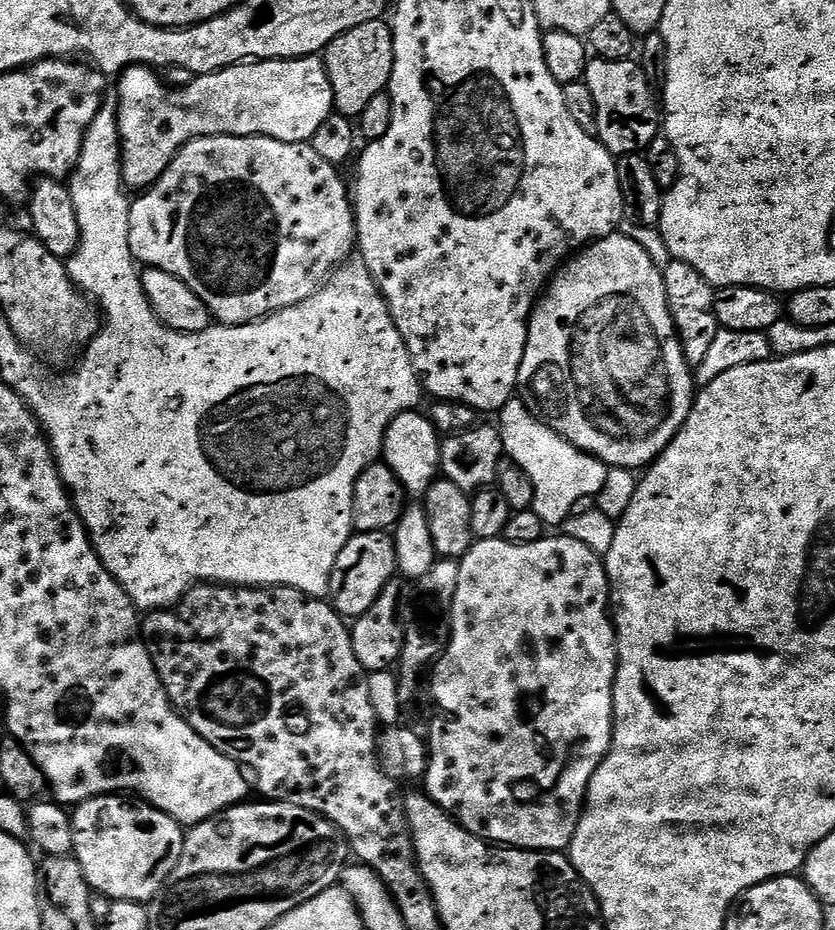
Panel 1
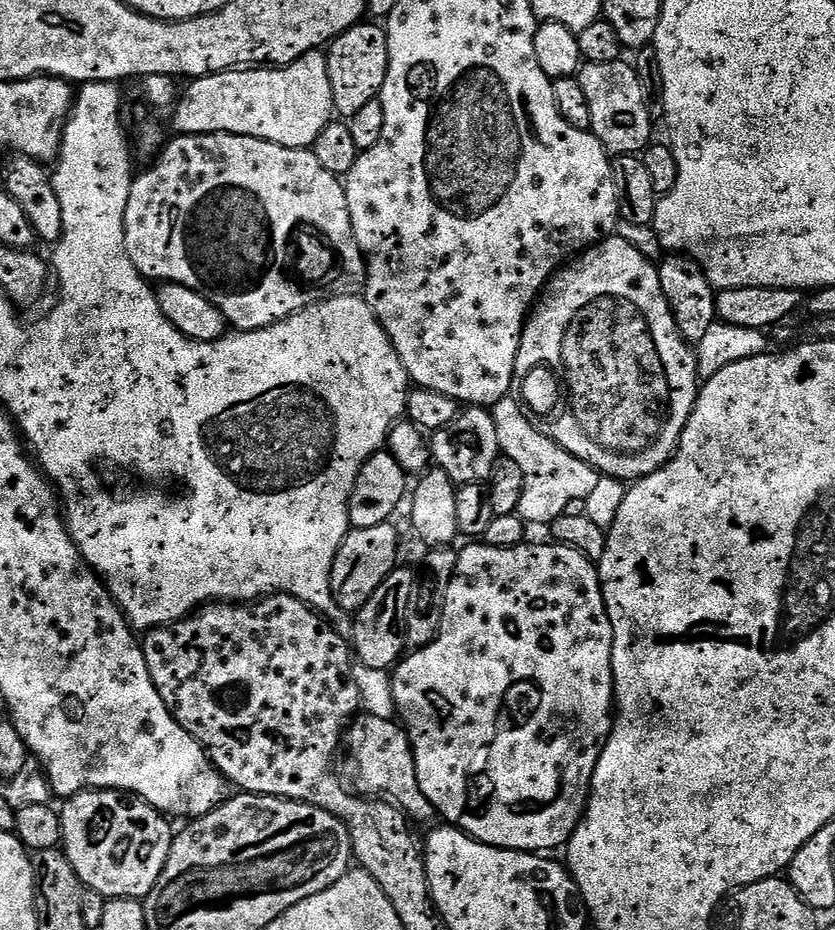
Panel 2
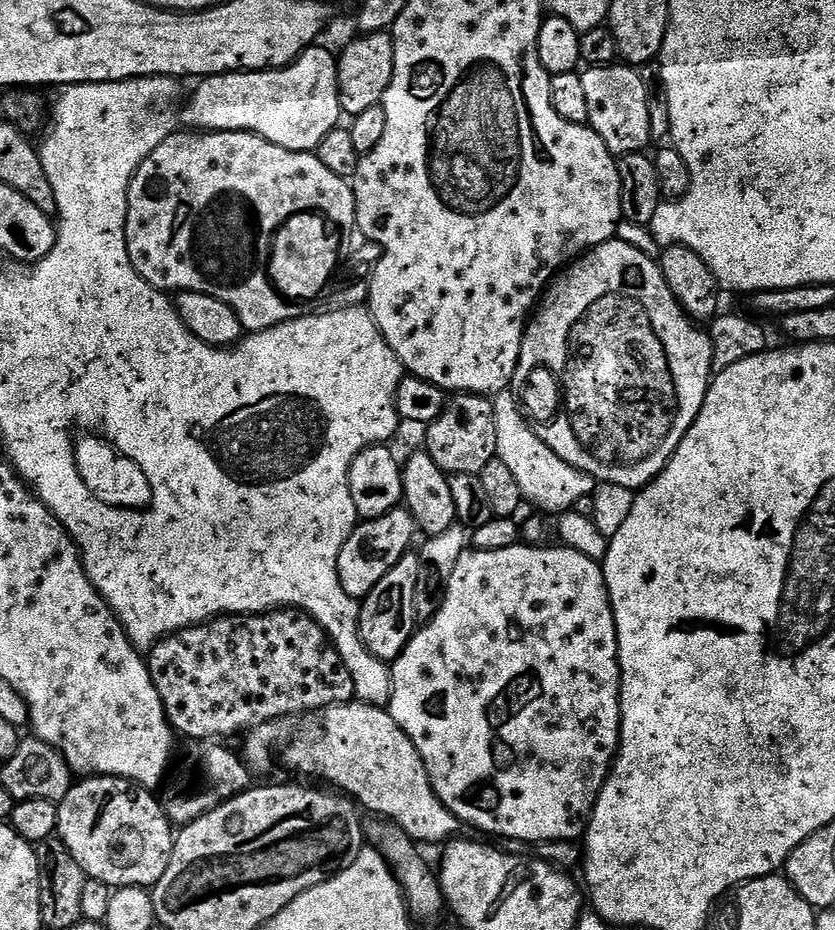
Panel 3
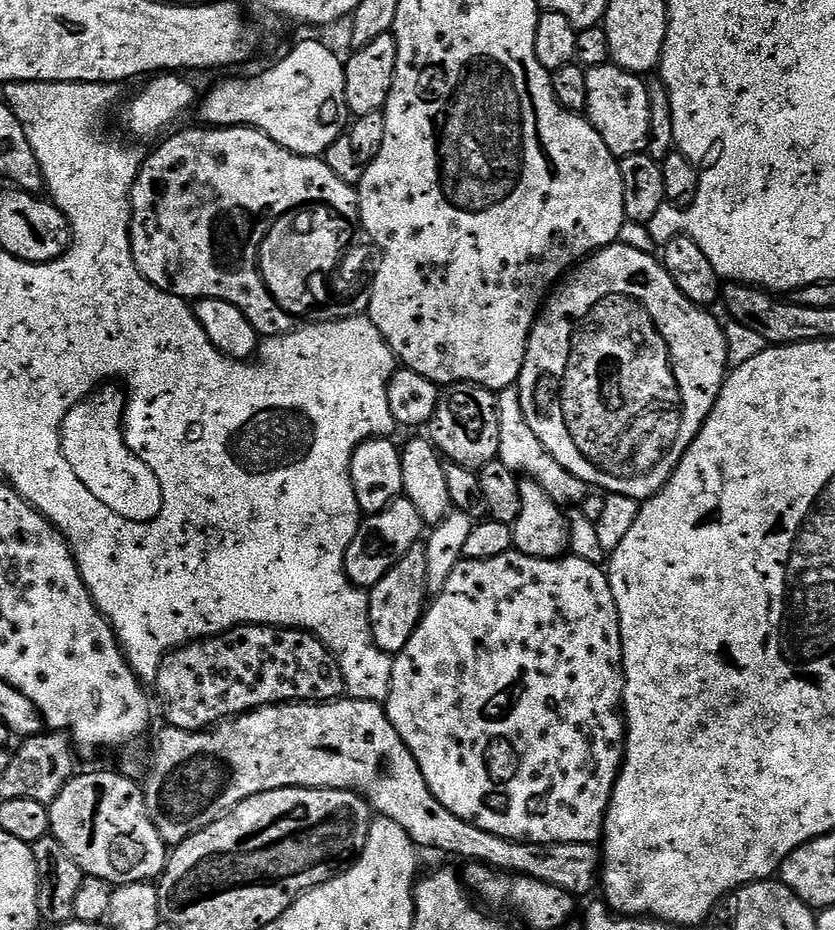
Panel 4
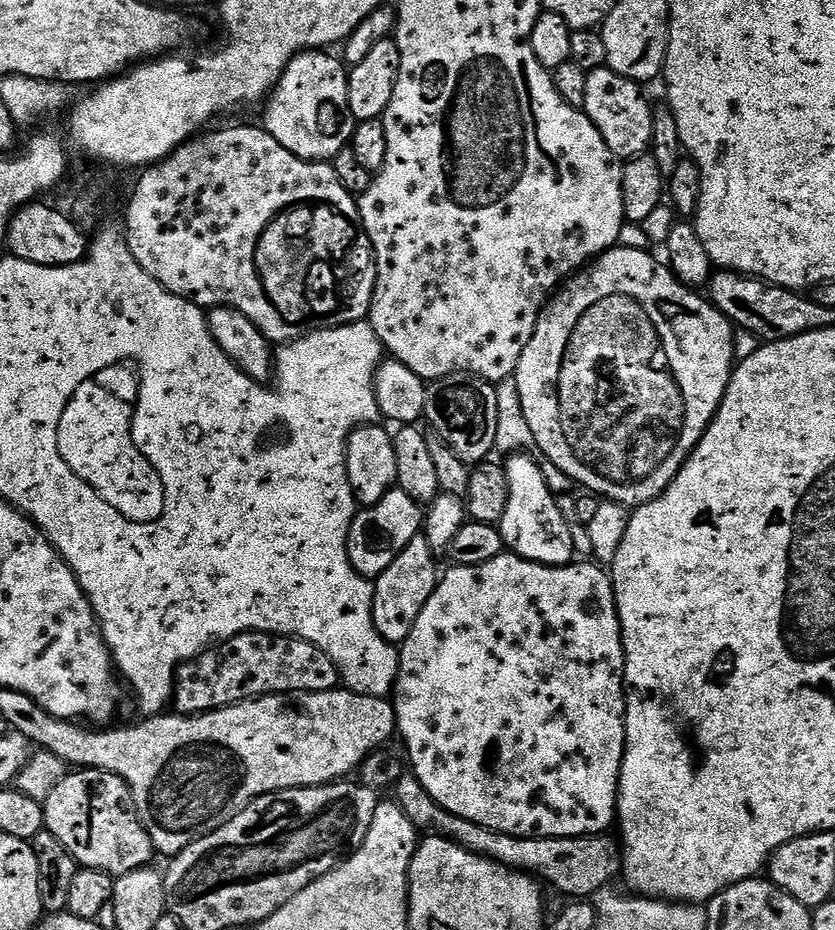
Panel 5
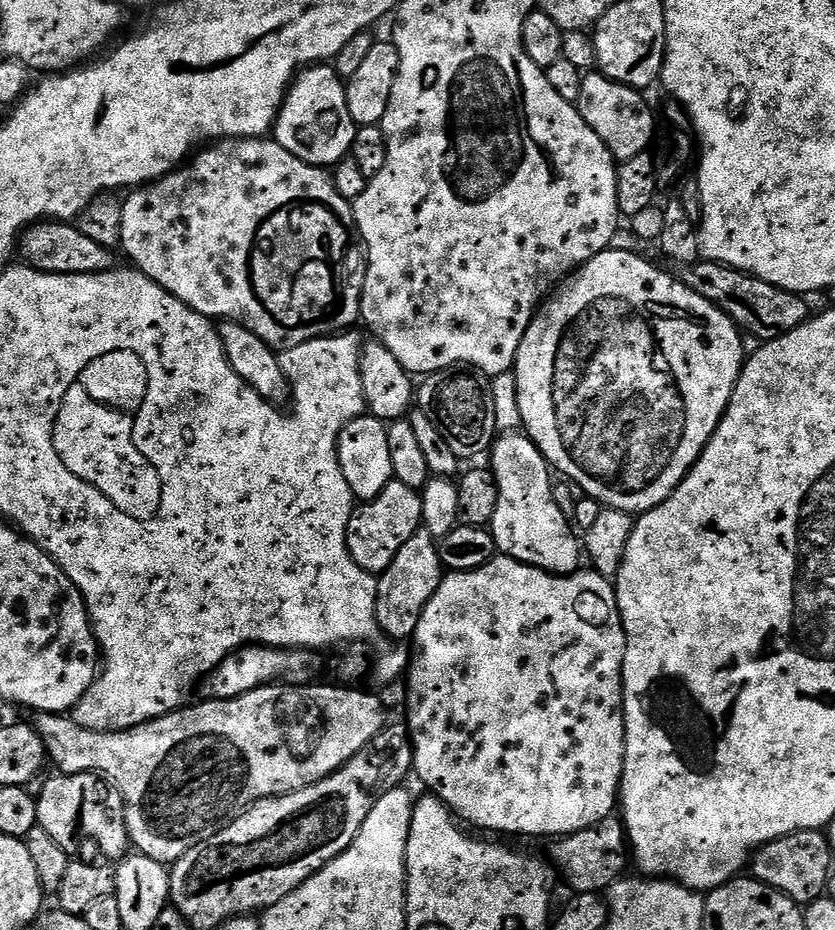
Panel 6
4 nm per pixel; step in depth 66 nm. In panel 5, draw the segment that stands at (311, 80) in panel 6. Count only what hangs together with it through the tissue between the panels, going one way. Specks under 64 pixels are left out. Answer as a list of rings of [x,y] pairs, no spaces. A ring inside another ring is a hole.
[[[324,50],[301,52],[295,56],[286,66],[282,78],[272,89],[264,108],[264,120],[262,127],[277,140],[286,150],[290,150],[295,156],[301,156],[304,160],[328,162],[337,156],[342,149],[349,147],[352,139],[354,121],[348,105],[348,74],[343,59],[336,60]]]

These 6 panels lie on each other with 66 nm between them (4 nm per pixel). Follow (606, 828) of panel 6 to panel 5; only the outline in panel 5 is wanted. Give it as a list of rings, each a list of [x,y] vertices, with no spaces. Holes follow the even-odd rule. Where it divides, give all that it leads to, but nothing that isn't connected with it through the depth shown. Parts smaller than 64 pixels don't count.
[[[404,774],[399,777],[394,791],[397,792],[398,803],[404,809],[412,827],[417,830],[423,830],[428,834],[445,836],[453,843],[465,848],[467,852],[472,852],[476,856],[485,856],[487,860],[513,868],[515,872],[526,872],[530,876],[535,876],[537,880],[548,884],[552,888],[557,888],[564,898],[591,898],[595,896],[598,890],[609,887],[613,883],[612,875],[618,872],[618,848],[612,845],[611,835],[601,834],[599,836],[567,836],[566,838],[538,838],[537,836],[511,836],[505,832],[495,832],[486,826],[478,826],[466,818],[451,816],[445,808],[438,806],[434,798],[426,794],[426,790],[416,781],[415,776]]]

